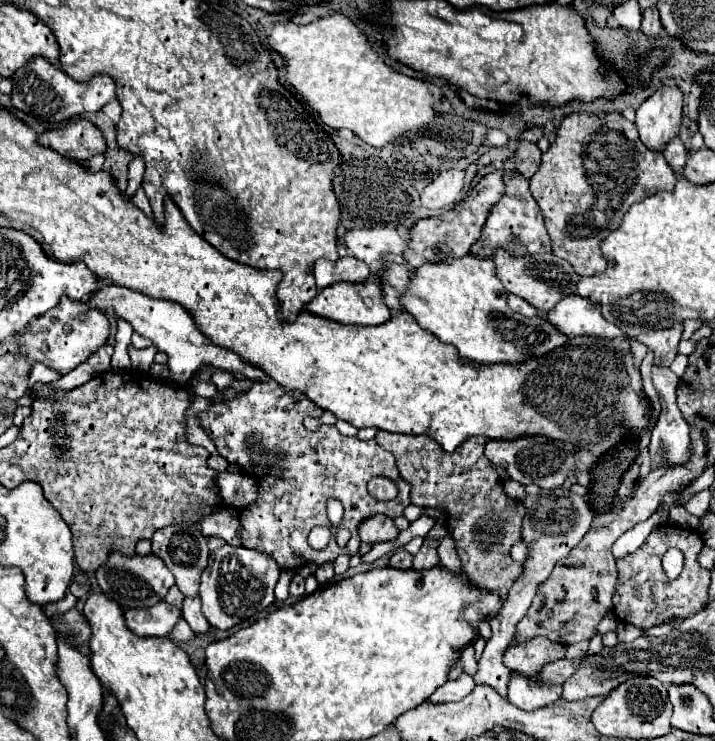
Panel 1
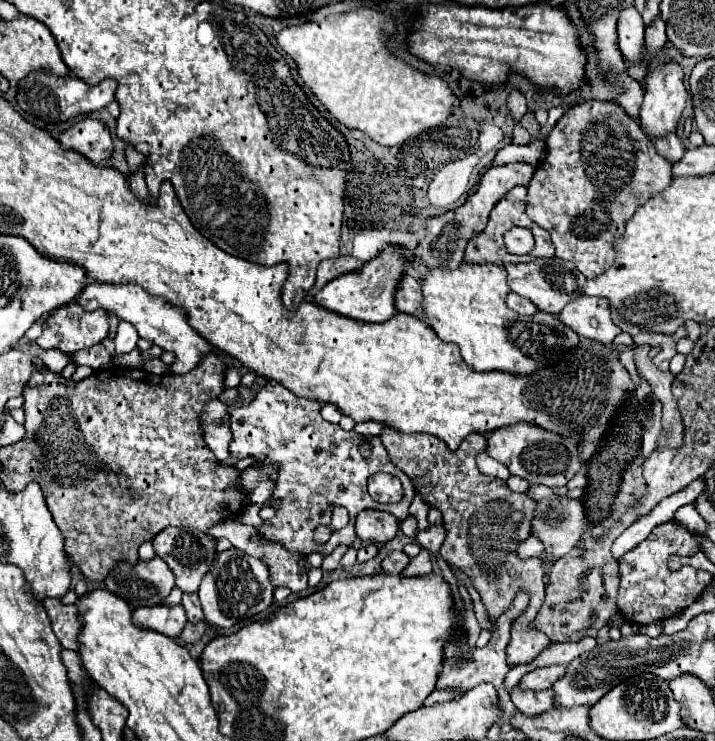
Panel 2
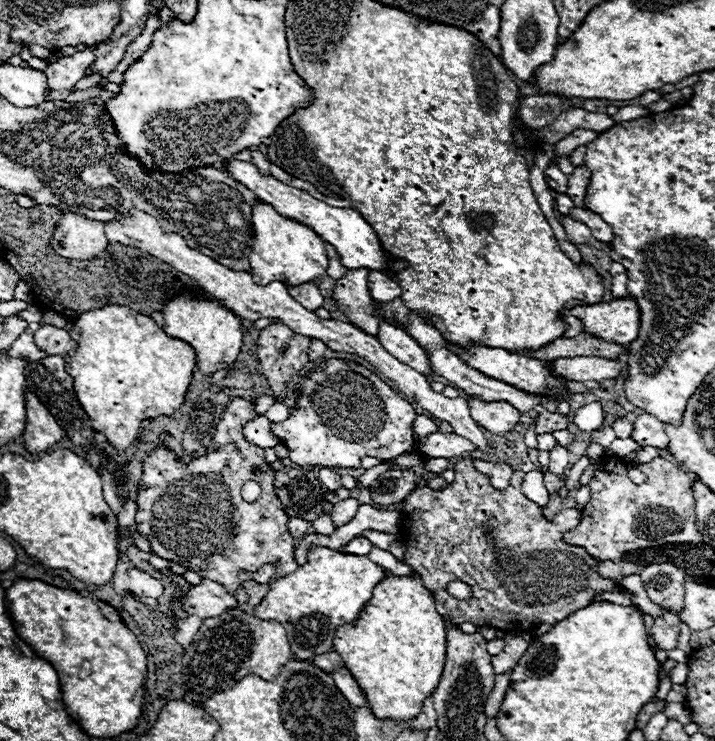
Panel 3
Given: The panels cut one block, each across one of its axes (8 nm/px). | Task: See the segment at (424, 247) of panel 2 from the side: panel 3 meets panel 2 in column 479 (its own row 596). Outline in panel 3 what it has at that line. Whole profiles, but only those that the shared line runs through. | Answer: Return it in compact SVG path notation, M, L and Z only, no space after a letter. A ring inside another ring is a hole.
M204 580L202 584L194 586L186 596L182 598L182 608L190 616L200 616L200 618L212 618L220 616L226 610L238 608L238 600L230 596L224 586L212 580Z

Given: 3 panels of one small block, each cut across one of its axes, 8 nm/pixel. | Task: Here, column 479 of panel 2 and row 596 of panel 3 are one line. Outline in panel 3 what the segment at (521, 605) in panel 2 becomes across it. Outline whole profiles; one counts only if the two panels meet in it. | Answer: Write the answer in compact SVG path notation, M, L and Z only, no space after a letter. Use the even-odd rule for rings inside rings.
M650 564L640 572L646 594L654 604L670 606L672 612L684 608L684 582L686 572L674 564Z

